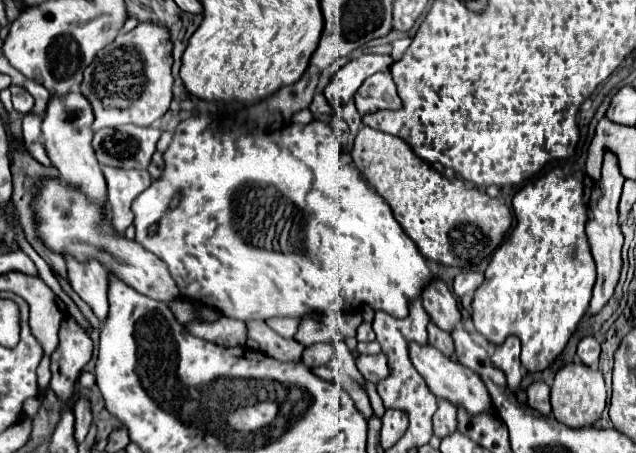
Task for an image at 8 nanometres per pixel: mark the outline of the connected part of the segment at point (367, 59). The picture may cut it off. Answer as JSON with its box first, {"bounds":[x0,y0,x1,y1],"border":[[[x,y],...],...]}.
{"bounds":[324,54,394,108],"border":[[[362,54],[358,58],[352,58],[336,72],[332,82],[324,90],[330,106],[338,108],[348,100],[352,100],[352,96],[368,76],[388,70],[392,62],[394,62],[392,56],[380,56],[380,54]]]}

